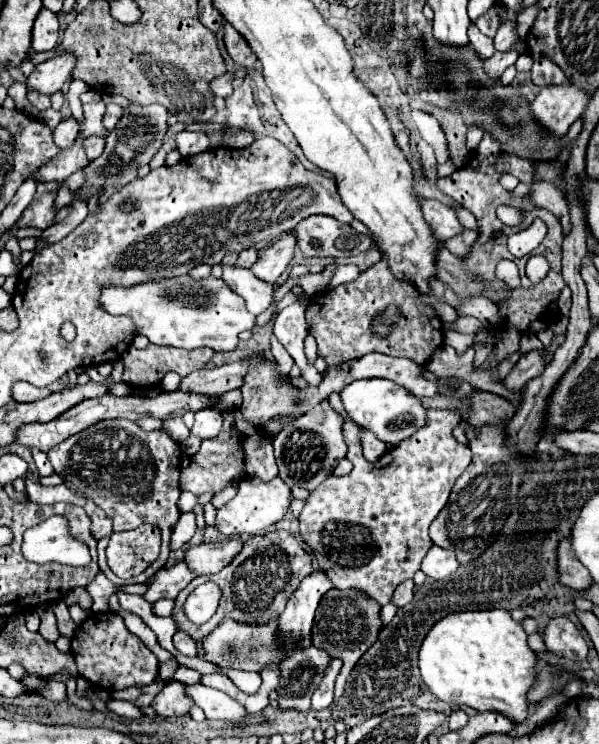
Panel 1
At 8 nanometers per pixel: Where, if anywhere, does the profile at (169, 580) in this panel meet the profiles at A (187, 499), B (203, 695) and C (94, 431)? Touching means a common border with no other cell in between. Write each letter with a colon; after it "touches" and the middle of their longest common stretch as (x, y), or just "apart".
A: apart
B: apart
C: touches (157, 571)

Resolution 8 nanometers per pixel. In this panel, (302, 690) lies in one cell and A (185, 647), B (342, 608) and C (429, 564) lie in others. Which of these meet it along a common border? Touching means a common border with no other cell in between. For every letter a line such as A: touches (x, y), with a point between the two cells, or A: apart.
A: apart
B: touches (323, 650)
C: apart

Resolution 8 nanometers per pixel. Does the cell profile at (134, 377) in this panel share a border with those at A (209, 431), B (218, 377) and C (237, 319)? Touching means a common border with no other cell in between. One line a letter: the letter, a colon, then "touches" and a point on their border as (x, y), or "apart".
A: apart
B: touches (191, 373)
C: touches (183, 348)

